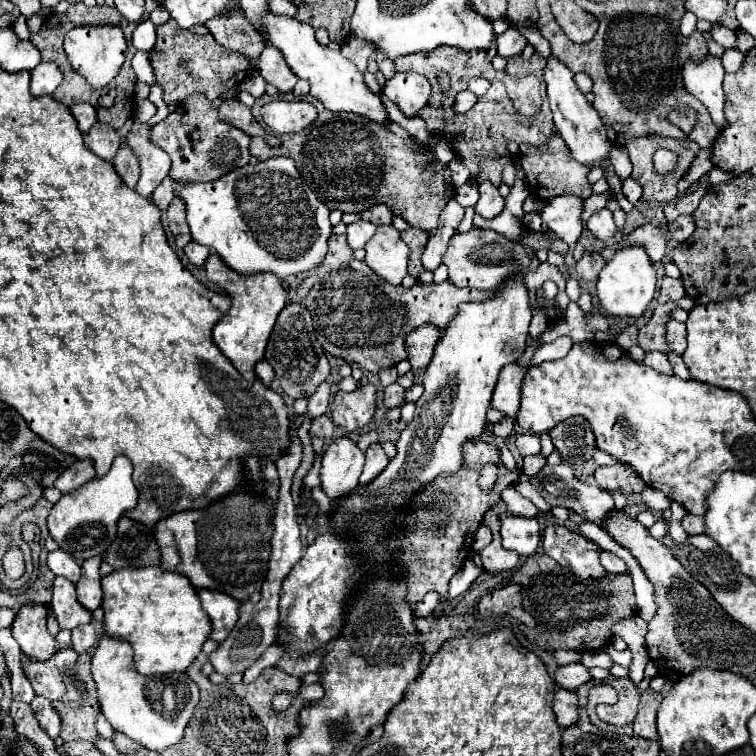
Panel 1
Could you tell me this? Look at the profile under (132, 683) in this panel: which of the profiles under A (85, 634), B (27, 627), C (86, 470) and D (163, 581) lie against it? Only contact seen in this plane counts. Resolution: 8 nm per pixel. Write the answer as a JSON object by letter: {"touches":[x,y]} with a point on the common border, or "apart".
{"A":{"touches":[95,645]},"B":"apart","C":"apart","D":{"touches":[133,657]}}

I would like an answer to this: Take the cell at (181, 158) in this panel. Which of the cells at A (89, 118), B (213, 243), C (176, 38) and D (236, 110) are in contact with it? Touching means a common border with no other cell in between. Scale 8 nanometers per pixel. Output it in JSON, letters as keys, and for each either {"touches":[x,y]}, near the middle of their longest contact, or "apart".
{"A":"apart","B":{"touches":[210,180]},"C":{"touches":[196,92]},"D":{"touches":[231,125]}}

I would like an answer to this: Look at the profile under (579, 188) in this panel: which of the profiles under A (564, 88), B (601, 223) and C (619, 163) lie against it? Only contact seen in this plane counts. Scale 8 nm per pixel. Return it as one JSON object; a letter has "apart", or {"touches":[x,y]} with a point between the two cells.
{"A":{"touches":[570,151]},"B":"apart","C":"apart"}

